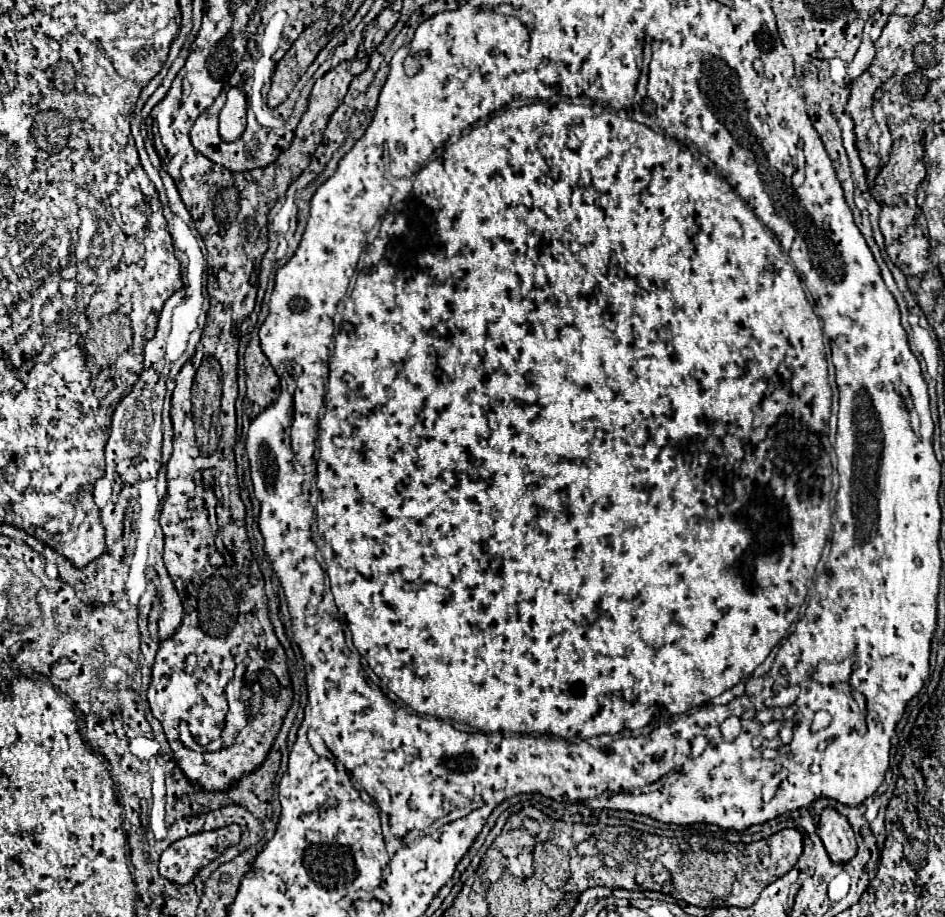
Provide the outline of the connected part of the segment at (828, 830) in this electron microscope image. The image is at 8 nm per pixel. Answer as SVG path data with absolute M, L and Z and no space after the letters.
M825 808L821 812L819 836L825 844L829 858L837 864L845 864L857 854L855 832L853 832L849 820L833 808Z

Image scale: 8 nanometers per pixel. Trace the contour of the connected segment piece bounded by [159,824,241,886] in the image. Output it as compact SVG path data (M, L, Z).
M237 824L219 828L219 830L211 830L211 832L199 832L199 834L187 836L187 838L181 838L181 840L173 842L173 844L161 854L159 874L161 874L163 878L179 884L179 886L189 884L189 882L193 882L193 878L199 874L201 868L205 868L209 862L213 862L217 856L221 856L227 848L239 844L239 840L241 840L241 830L239 830Z

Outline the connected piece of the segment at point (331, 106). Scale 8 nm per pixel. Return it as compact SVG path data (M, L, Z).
M365 60L341 62L337 67L329 70L325 76L321 76L321 78L315 82L315 86L313 86L313 90L311 90L311 96L309 96L309 108L307 108L307 112L301 116L301 122L299 122L299 126L297 126L297 130L295 130L295 138L293 138L291 146L289 146L285 152L279 154L281 162L289 162L289 166L301 166L303 170L309 166L309 162L311 162L317 146L319 146L321 140L323 140L323 132L325 132L325 128L327 128L327 122L329 122L331 114L335 112L335 108L337 108L337 106L343 102L343 98L345 98L345 92L347 92L347 88L349 88L351 78L357 76L357 74L361 74L361 72L365 70L365 66L367 66Z

